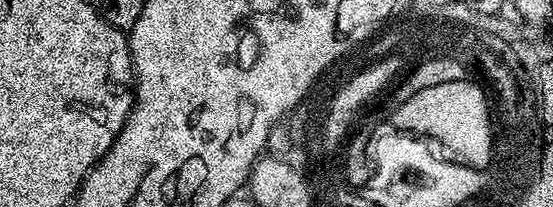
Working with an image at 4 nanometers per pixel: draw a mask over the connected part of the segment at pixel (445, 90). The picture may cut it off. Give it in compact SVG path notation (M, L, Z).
M471 79L442 82L438 86L426 86L418 94L410 94L406 102L395 105L392 111L391 127L403 134L427 138L441 144L455 159L463 165L479 170L486 169L492 163L488 130L494 126L490 115L490 100L485 89L471 84Z

